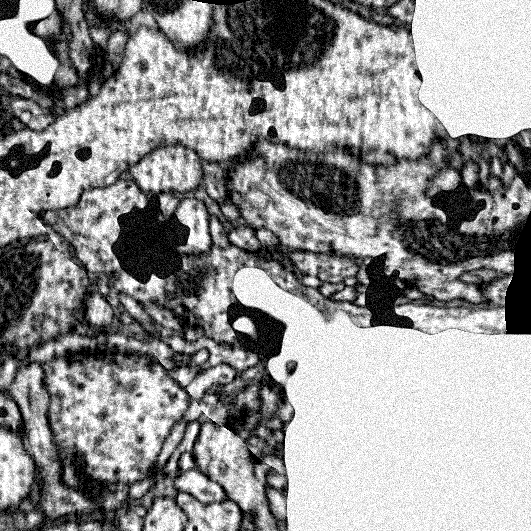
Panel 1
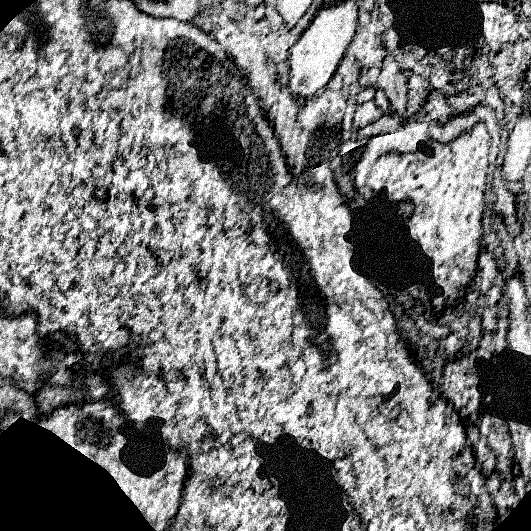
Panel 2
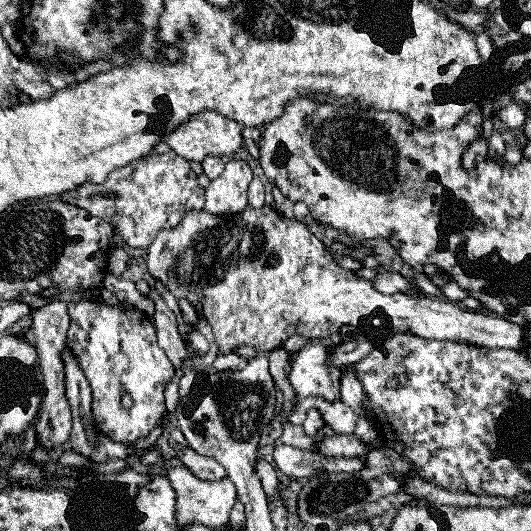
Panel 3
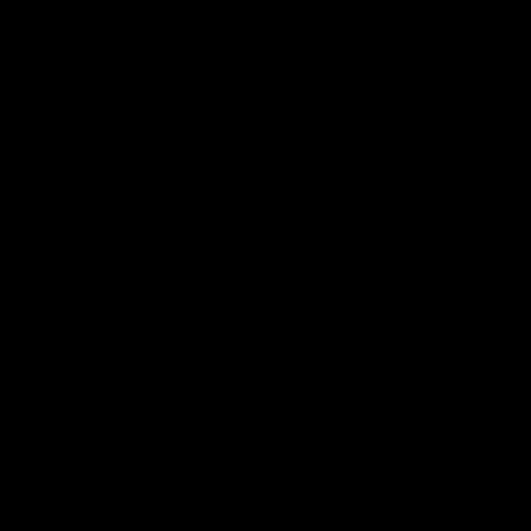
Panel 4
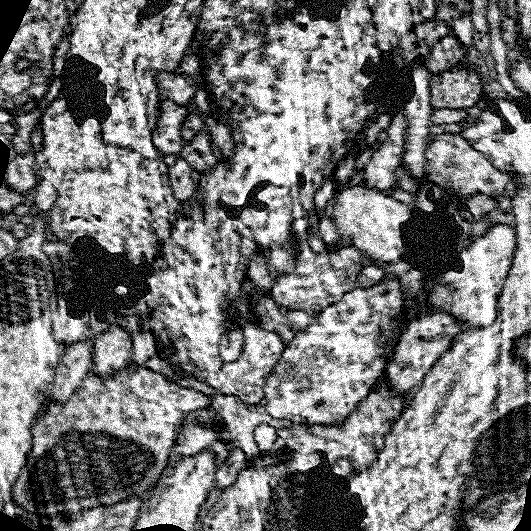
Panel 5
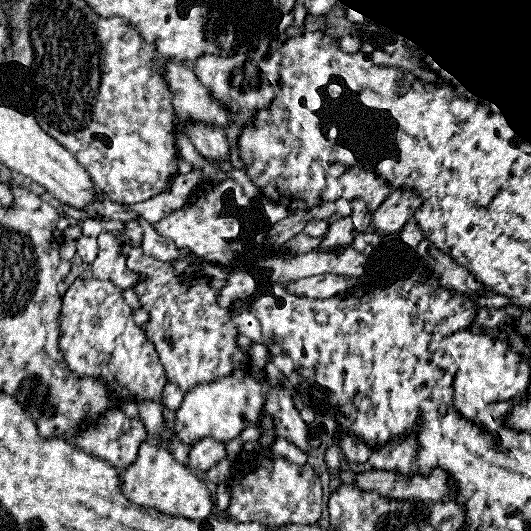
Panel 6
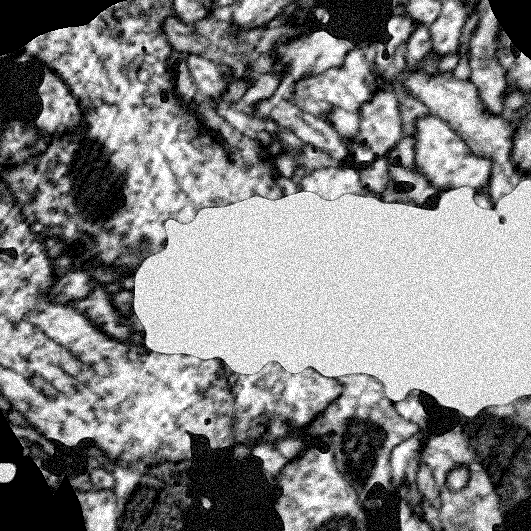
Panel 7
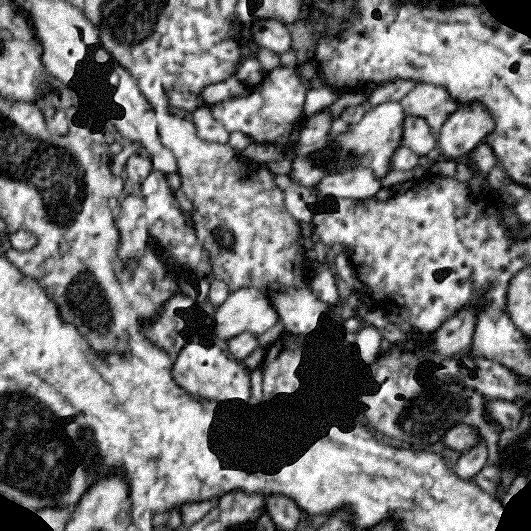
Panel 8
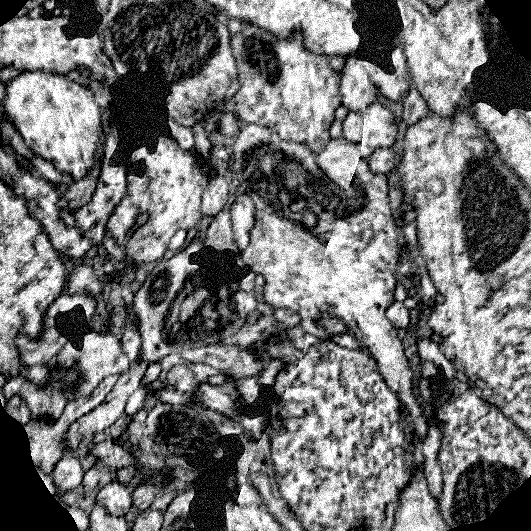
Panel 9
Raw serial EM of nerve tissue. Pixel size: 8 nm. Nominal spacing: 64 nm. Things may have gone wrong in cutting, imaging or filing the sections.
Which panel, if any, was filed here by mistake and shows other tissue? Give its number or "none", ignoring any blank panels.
2

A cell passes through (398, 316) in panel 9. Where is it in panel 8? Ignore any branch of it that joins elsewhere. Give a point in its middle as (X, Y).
(138, 166)

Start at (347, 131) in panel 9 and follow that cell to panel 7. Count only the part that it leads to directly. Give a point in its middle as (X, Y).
(376, 179)

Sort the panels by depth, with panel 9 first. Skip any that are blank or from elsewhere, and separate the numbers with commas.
9, 3, 1, 8, 6, 5, 7

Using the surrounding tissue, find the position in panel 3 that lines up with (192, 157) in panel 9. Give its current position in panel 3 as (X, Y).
(124, 312)

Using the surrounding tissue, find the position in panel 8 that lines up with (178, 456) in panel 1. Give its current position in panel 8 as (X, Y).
(410, 172)

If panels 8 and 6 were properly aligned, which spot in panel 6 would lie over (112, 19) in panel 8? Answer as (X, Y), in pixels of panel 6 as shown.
(44, 105)

